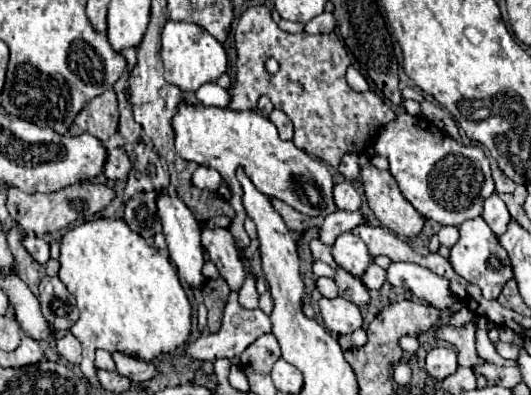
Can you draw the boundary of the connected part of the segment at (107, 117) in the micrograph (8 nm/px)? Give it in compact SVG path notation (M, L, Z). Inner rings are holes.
M108 89L102 95L94 97L88 107L78 113L74 125L82 133L90 133L100 141L108 141L110 133L118 127L118 99L114 89Z

